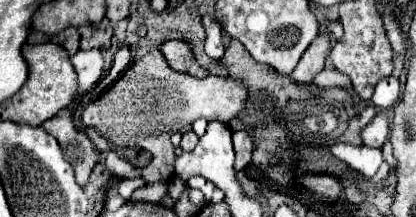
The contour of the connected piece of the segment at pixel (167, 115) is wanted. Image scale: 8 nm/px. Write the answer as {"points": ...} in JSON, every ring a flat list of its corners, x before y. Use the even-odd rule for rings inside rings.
{"points":[[128,47,118,49,114,63,108,71,108,77,122,77,116,81,116,85,110,87,102,97,96,101,90,101,82,113,82,123,88,127,80,125,80,111,84,107,84,101,78,101,74,109,74,121,82,133,90,137,94,147,100,153,110,153,112,147,142,147,152,153,152,161,144,169,132,167,126,159,120,159,116,155,106,157,106,167,116,179,136,179,144,177,148,185,152,183,168,183,174,177,174,161,176,153,180,155,182,151,176,149,170,143,170,137,176,131,188,129,196,119,206,119,206,121,220,121,228,123,232,117,238,117,244,113,244,99,248,99,248,89,244,89,244,81,232,81,232,77,220,77,220,75,208,75,204,79,186,75,186,73,176,73,168,61,164,61,164,55,160,51,152,51,140,61,134,61,132,65,132,53]]}

